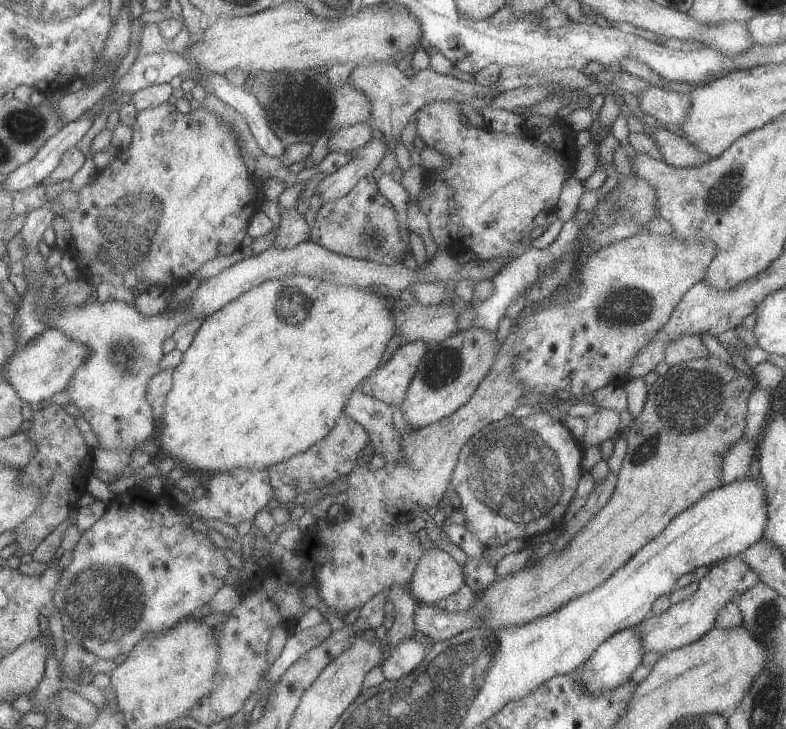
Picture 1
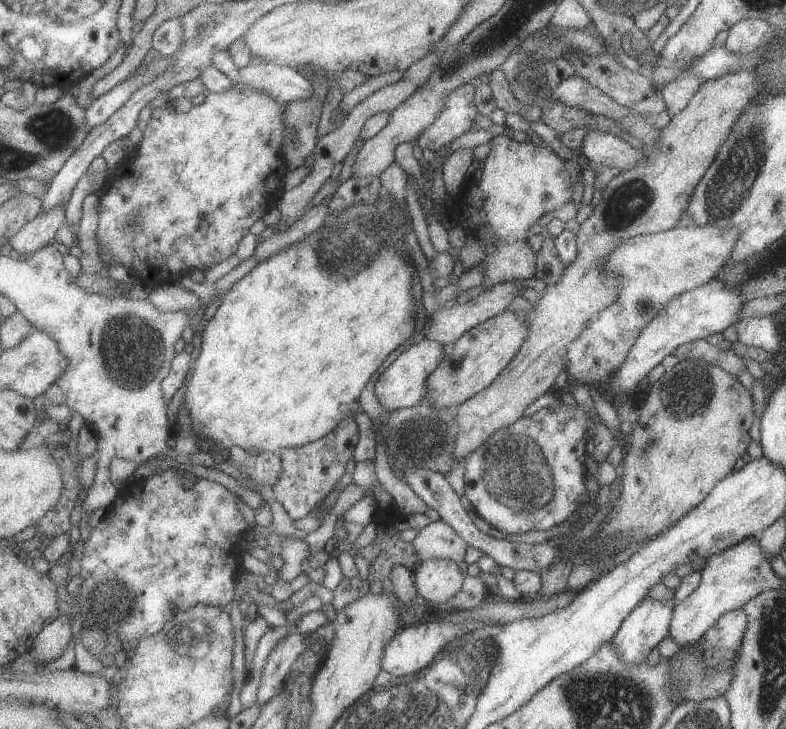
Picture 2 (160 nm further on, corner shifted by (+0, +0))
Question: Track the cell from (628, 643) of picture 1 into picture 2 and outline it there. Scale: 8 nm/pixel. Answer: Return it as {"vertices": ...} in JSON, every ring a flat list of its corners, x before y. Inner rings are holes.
{"vertices":[[647,597,637,604,623,619,617,632,612,636,611,642,618,650,620,659,628,663,640,663,645,661,648,652,668,635,672,610,676,604,673,597,669,600,655,600]]}

